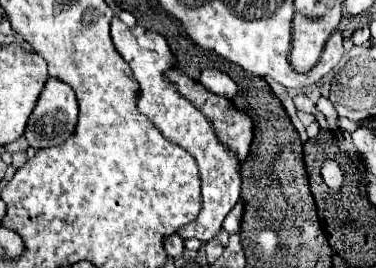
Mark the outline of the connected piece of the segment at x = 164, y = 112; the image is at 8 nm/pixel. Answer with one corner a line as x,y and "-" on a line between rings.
120,18
112,20
112,40
120,56
130,64
134,78
140,84
140,98
138,98
138,110
146,114
152,124
172,142
180,144
184,150
188,150
200,168
200,178
202,178
202,198
204,206
200,210
200,216
196,222
184,226
178,234
182,238
198,238
200,242
210,242
220,230
222,230
222,220
226,214
234,208
234,204
240,198
242,190
242,174
240,174
240,160
236,152
224,148
220,138
216,136
216,130
208,122
208,118
194,106
190,104
184,96
180,96
176,84
170,84
166,80
166,72
176,64
176,58
166,42
166,38
158,32
146,30
142,26
126,26

